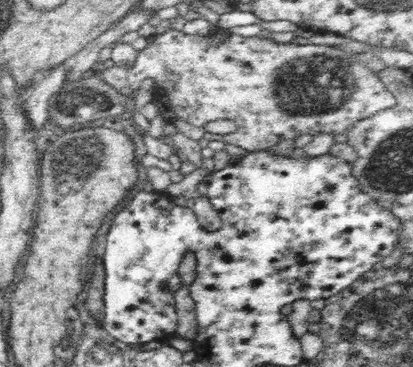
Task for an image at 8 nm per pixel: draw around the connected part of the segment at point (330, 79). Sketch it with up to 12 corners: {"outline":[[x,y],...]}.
{"outline":[[168,28],[132,66],[177,118],[245,151],[395,105],[351,53]]}

